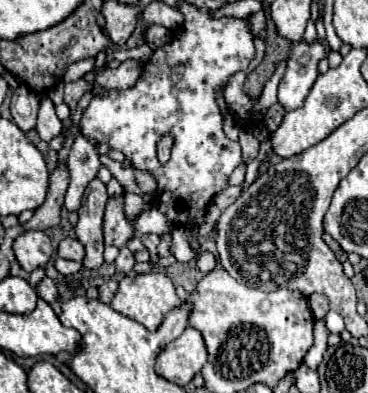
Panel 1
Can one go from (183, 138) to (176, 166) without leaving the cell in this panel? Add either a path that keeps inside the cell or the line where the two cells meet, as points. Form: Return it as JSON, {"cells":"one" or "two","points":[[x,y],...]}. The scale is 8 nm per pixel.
{"cells":"one","points":[[180,152]]}

